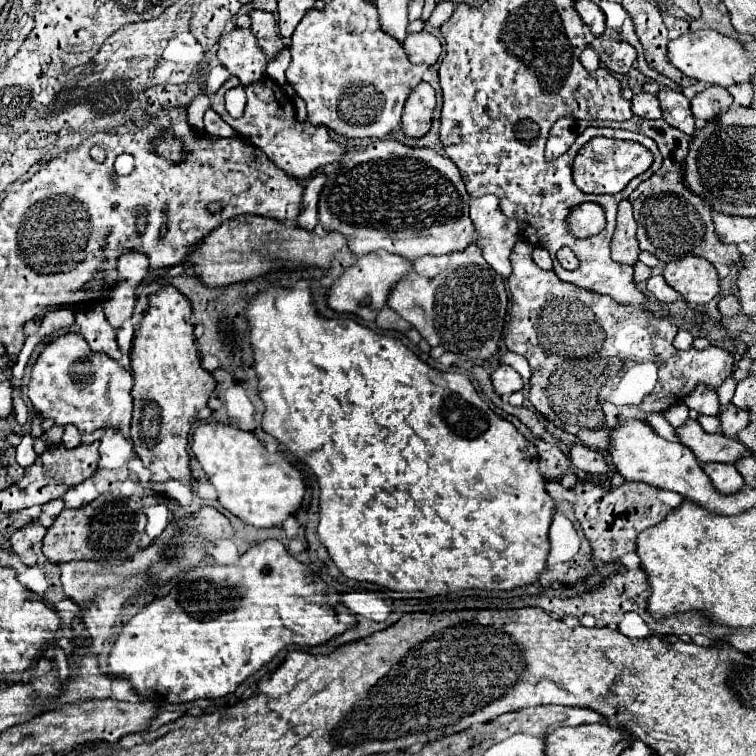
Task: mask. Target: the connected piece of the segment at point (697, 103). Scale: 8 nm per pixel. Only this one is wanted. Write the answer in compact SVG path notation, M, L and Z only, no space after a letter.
M708 86L704 92L698 92L690 104L698 120L710 122L732 106L732 96L722 86Z

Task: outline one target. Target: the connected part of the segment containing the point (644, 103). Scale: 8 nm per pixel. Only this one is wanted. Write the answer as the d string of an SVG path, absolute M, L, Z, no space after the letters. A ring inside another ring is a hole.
M640 92L640 94L636 94L632 98L632 112L634 112L634 116L648 118L648 120L662 118L662 110L660 110L660 104L658 104L658 98L652 96L652 94L646 94L646 92Z

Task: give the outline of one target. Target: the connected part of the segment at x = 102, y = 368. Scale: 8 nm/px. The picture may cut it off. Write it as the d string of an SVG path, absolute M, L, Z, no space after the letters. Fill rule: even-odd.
M64 334L64 336L58 336L54 342L46 344L38 362L32 366L28 398L34 404L34 410L40 414L40 418L52 418L56 420L56 424L62 424L62 426L74 424L80 430L80 434L90 434L102 426L118 428L124 434L128 434L130 420L132 420L130 390L132 390L130 372L126 372L110 356L98 354L98 352L94 354L80 334Z

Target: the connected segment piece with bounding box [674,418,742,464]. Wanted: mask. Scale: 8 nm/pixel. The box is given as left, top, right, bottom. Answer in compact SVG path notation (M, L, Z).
M688 418L680 428L676 428L674 434L678 434L680 442L694 452L700 464L706 462L732 464L738 456L742 456L742 446L736 438L726 438L722 434L708 434L692 418Z

